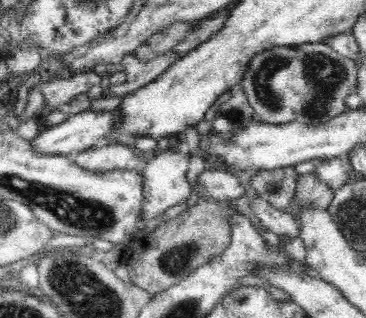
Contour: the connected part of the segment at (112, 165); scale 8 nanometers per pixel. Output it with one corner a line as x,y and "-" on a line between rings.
104,143
82,151
75,158
75,163
97,174
102,171
128,168
132,156
134,153
128,145

